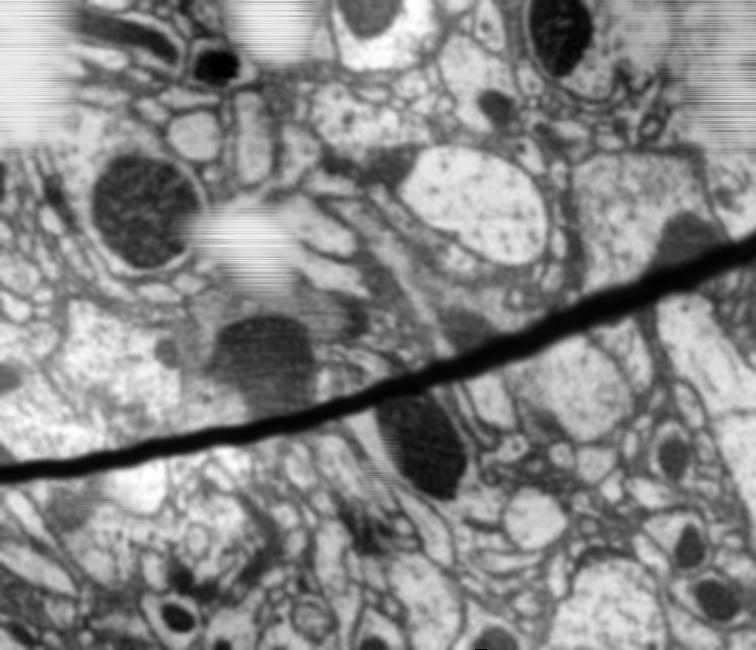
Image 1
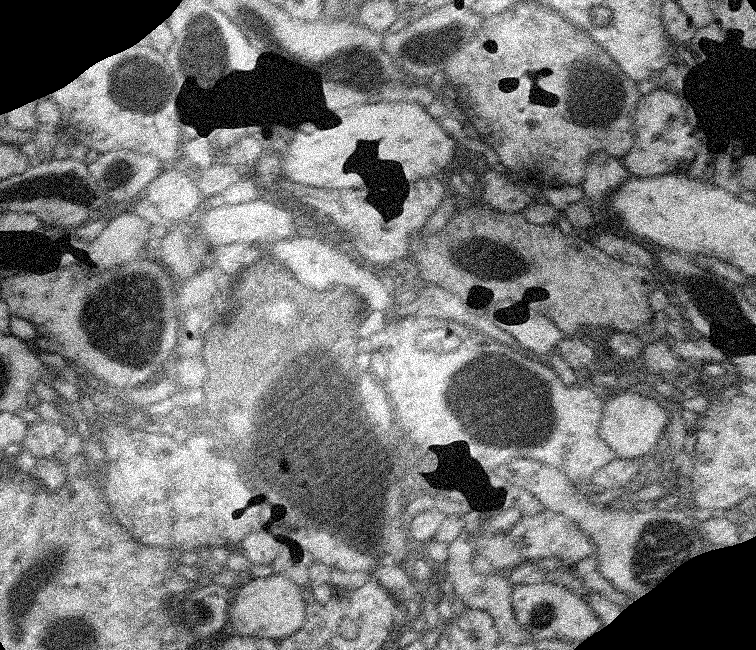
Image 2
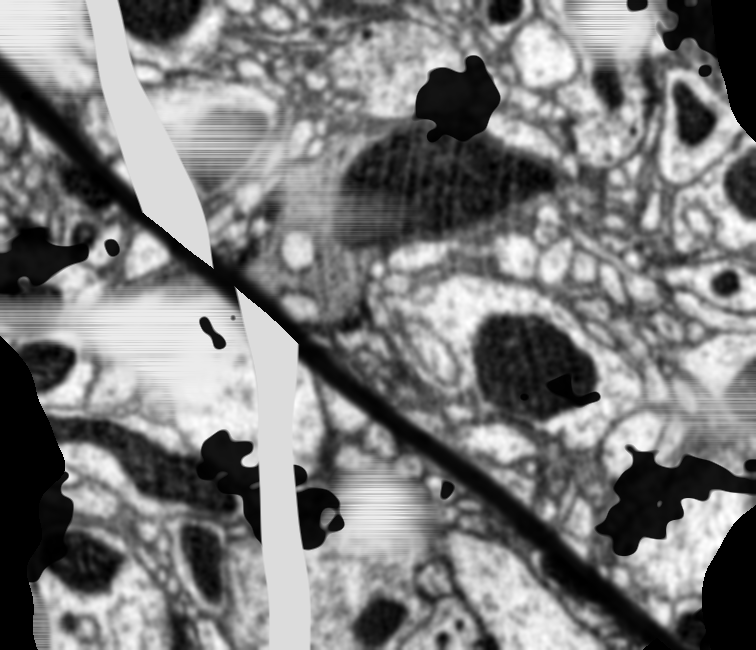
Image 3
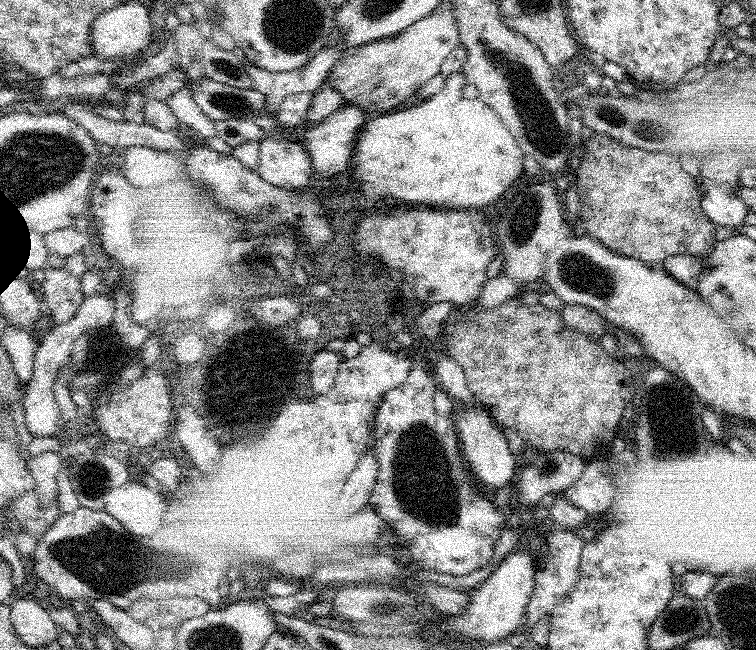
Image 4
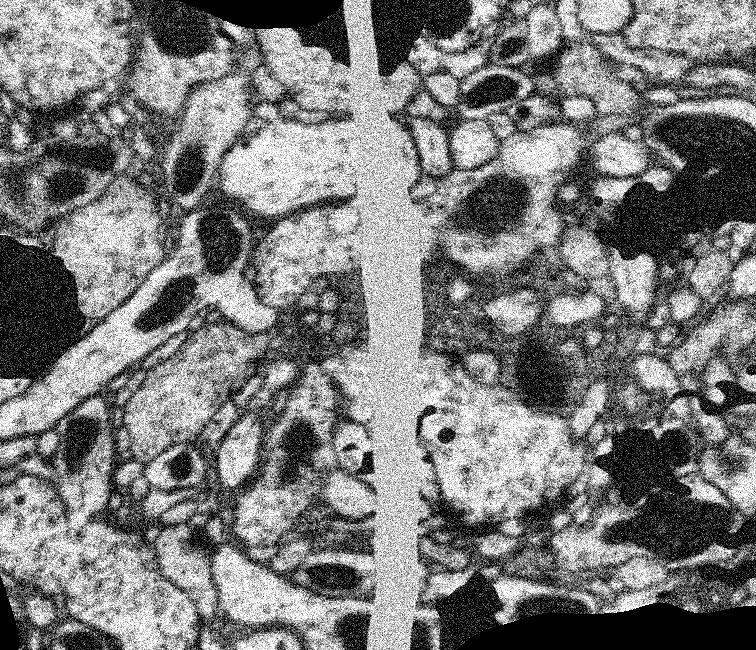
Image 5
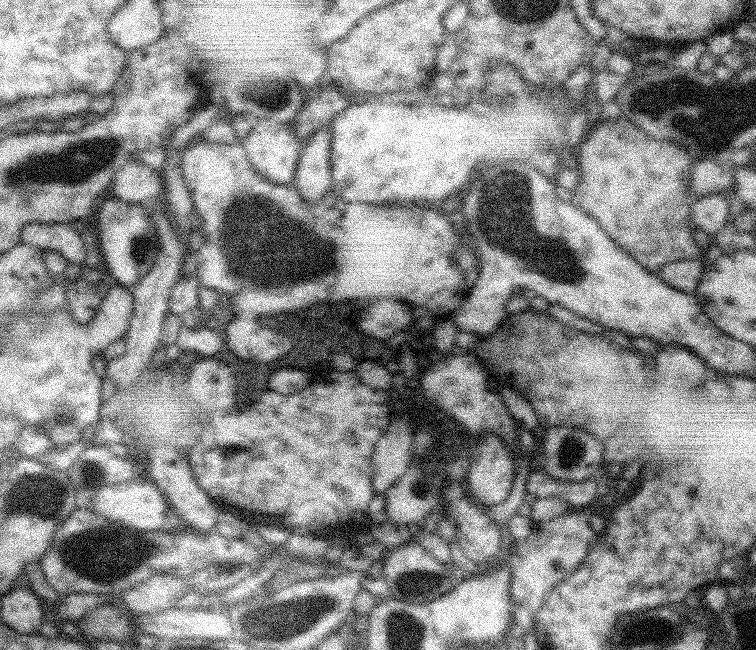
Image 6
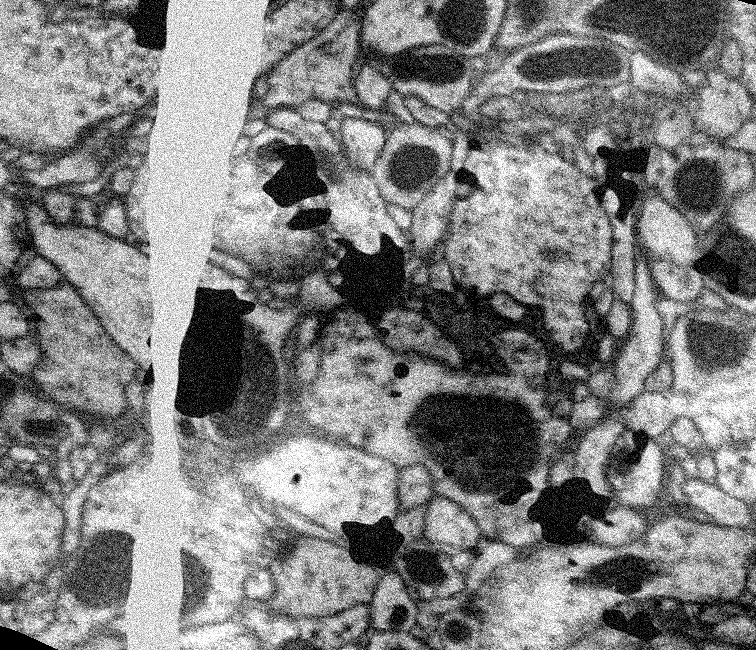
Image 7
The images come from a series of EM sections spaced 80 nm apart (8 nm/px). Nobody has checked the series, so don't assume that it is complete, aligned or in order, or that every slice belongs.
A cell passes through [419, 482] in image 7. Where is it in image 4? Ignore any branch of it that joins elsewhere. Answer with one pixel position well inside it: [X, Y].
[330, 142]

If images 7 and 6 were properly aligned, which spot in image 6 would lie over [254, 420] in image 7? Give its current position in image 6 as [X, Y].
[483, 190]

